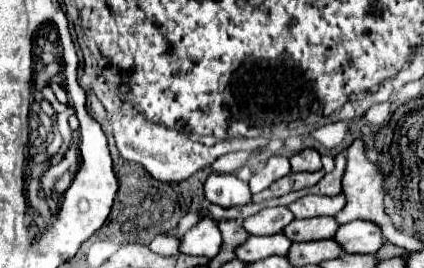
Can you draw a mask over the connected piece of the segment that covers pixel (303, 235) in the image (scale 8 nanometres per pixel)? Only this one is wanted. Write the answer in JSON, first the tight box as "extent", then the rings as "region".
{"extent":[284,216,340,242],"region":[[[316,216],[306,220],[294,220],[286,226],[284,234],[292,238],[294,242],[312,242],[312,240],[324,240],[334,238],[340,224],[334,216]]]}

